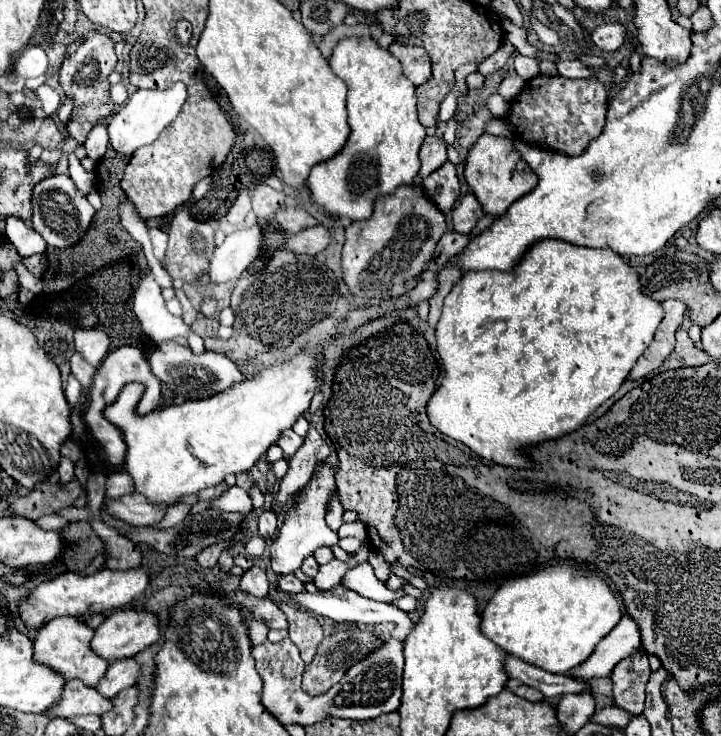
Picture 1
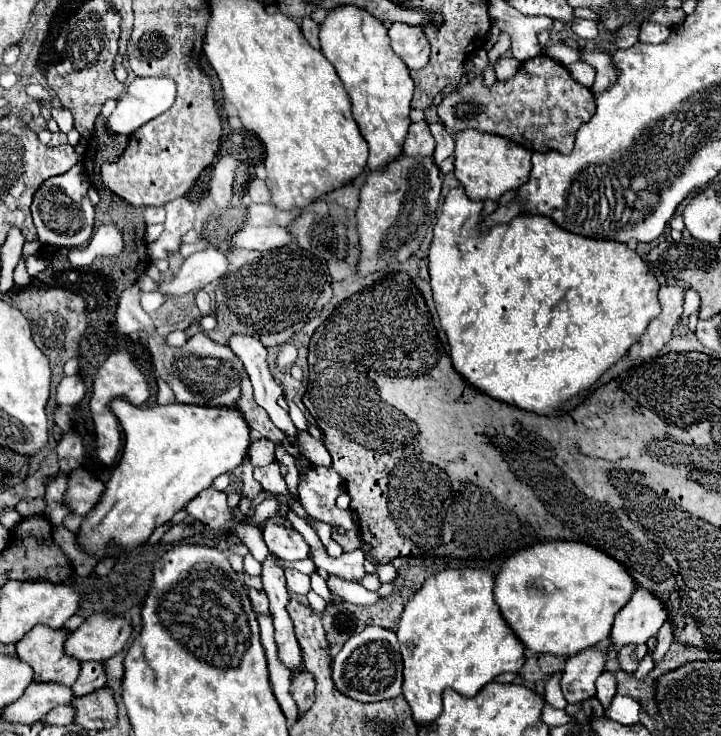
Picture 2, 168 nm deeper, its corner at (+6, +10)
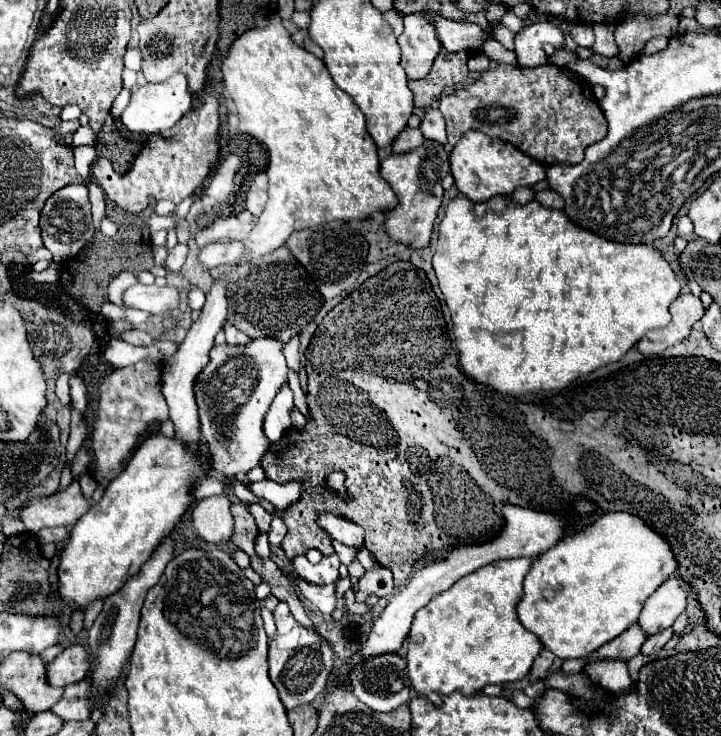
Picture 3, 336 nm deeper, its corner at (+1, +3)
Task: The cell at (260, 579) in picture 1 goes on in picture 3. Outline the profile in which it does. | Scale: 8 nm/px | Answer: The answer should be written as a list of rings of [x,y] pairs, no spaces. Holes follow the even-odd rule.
[[[259,533],[259,535],[257,535],[255,553],[257,553],[257,557],[261,557],[261,559],[267,559],[267,557],[271,555],[271,551],[269,551],[269,541],[267,541],[267,533]]]

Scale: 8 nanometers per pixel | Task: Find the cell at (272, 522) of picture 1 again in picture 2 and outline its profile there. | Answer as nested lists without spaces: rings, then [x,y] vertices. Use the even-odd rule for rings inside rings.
[[[268,520],[264,524],[264,542],[268,544],[274,558],[284,562],[308,558],[308,544],[294,528],[284,528]]]

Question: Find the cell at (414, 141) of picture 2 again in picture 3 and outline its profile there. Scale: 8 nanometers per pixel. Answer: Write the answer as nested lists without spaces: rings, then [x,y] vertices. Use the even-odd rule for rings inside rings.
[[[405,127],[399,137],[395,139],[393,143],[393,153],[409,153],[413,149],[417,149],[419,145],[425,143],[425,137],[421,133],[421,129],[411,129],[411,127]]]

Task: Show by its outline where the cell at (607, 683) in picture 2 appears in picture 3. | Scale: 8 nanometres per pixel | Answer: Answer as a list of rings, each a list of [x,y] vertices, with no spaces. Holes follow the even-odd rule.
[[[599,661],[597,665],[593,663],[591,667],[587,667],[587,675],[595,685],[615,695],[623,695],[631,689],[625,661]]]

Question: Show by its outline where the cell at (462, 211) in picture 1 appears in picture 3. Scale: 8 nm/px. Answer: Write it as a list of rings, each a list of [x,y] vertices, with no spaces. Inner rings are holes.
[[[463,195],[455,197],[447,205],[445,217],[439,223],[439,243],[433,257],[435,257],[435,273],[439,279],[439,289],[445,295],[447,307],[451,311],[453,333],[463,371],[475,381],[485,383],[495,391],[509,393],[511,397],[523,397],[527,393],[537,393],[537,391],[561,391],[569,387],[573,381],[577,381],[577,377],[583,377],[585,373],[593,373],[601,369],[601,365],[619,361],[629,349],[633,349],[641,341],[641,337],[647,331],[665,327],[671,321],[669,305],[677,299],[681,291],[673,269],[661,257],[661,253],[651,245],[621,245],[597,237],[585,229],[581,231],[565,217],[565,213],[555,209],[545,209],[537,201],[531,201],[527,205],[515,205],[507,197],[493,197],[485,203],[473,203]]]

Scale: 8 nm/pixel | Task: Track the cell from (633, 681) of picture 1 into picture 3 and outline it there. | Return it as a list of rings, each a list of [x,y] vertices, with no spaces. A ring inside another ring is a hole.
[[[669,627],[669,629],[665,629],[665,631],[661,631],[661,633],[653,635],[653,637],[649,637],[649,639],[645,641],[645,645],[641,647],[641,653],[643,653],[643,655],[651,655],[651,653],[661,651],[661,647],[671,639],[671,635],[673,635],[673,629]]]

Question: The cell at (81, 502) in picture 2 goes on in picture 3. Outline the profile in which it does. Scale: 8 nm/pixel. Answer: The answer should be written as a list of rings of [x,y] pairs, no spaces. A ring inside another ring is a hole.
[[[73,481],[65,491],[27,501],[27,505],[19,511],[19,517],[27,531],[37,533],[43,527],[73,527],[89,511],[89,507],[91,501],[83,495],[79,483]]]

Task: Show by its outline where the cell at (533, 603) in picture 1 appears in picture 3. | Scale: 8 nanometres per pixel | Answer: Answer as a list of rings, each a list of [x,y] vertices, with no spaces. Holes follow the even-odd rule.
[[[605,513],[583,531],[531,559],[523,597],[515,607],[517,617],[555,657],[583,659],[629,629],[645,599],[675,569],[677,563],[667,541],[649,525],[629,513]]]

